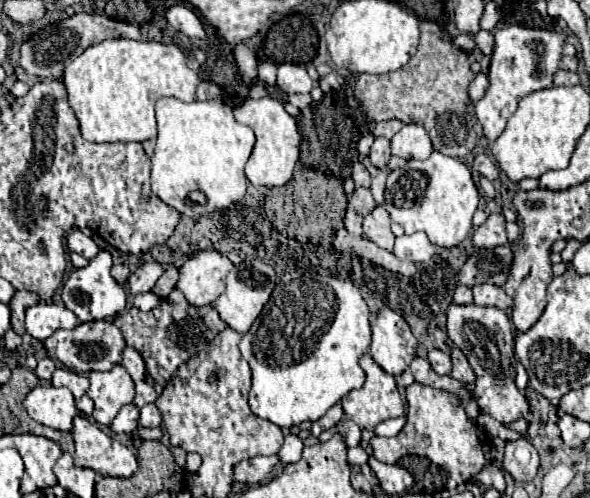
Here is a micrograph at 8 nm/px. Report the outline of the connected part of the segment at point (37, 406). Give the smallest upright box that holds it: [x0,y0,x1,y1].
[23,384,79,432]

